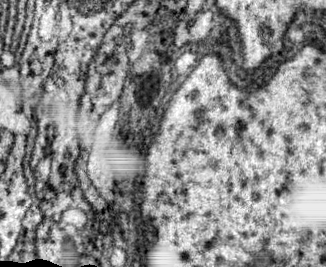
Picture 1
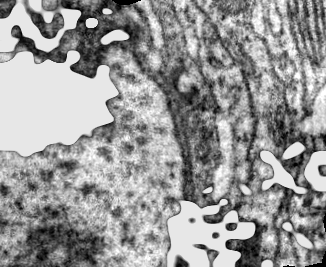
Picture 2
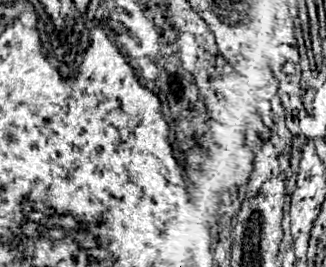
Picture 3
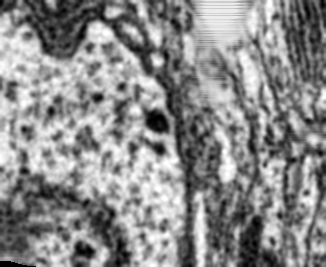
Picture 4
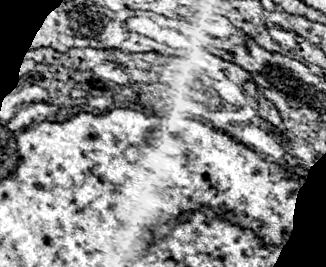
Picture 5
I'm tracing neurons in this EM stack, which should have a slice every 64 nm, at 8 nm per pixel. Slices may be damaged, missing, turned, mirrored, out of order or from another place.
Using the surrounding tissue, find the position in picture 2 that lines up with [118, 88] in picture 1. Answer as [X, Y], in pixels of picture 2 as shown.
[214, 88]

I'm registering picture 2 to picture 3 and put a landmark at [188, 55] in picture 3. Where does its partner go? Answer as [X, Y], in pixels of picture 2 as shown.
[191, 49]

